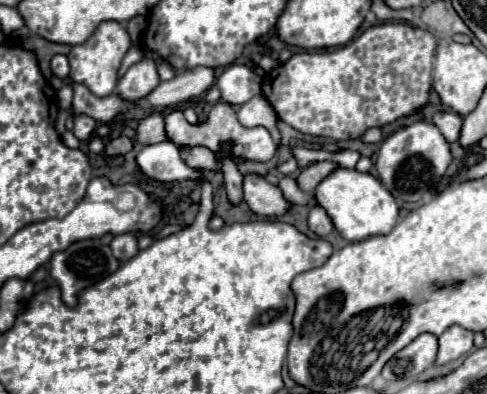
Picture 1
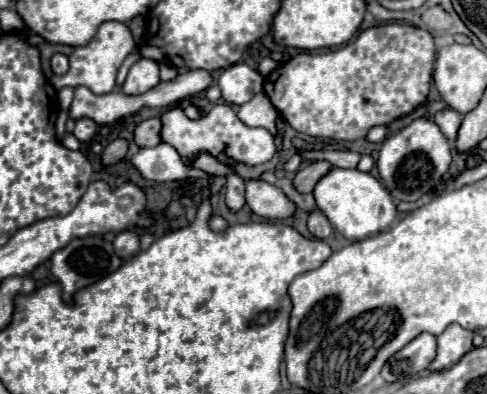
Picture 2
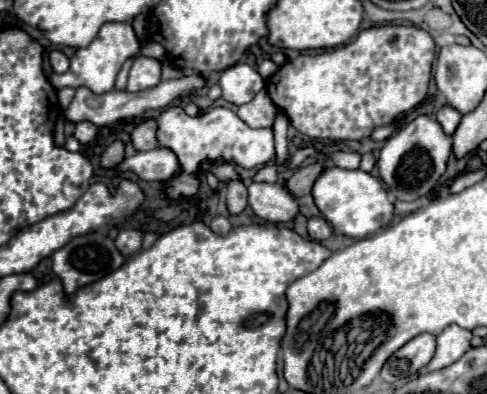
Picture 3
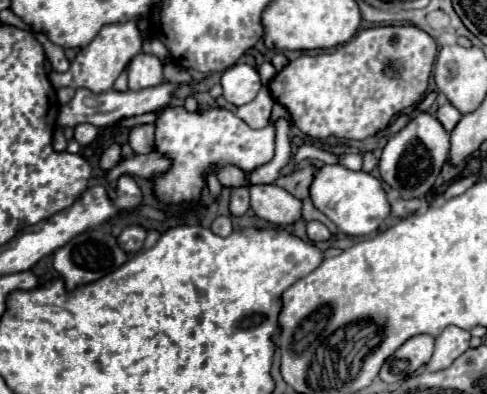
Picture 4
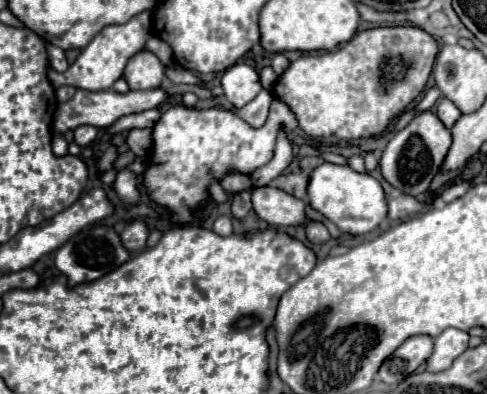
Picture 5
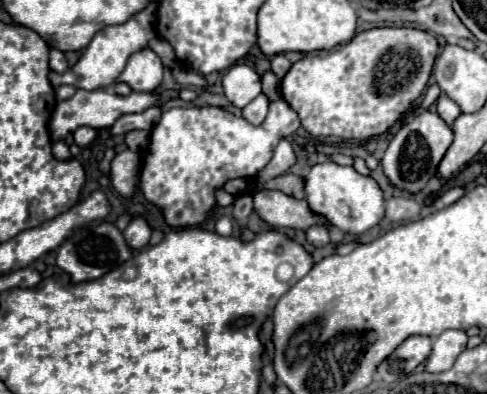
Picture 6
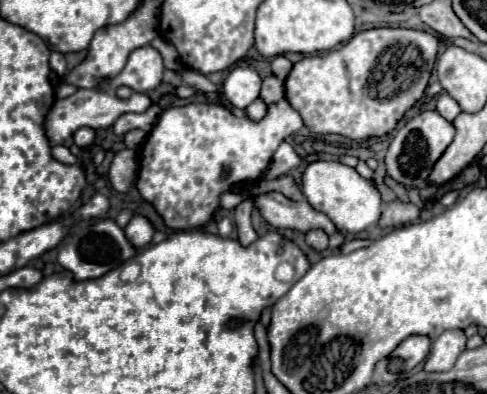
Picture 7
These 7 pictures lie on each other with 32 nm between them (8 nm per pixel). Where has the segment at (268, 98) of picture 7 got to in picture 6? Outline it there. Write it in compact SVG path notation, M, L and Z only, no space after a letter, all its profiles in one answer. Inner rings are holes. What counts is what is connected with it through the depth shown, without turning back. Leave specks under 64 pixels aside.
M268 72L268 74L262 78L262 82L264 82L264 94L268 96L270 102L282 98L282 94L280 94L280 80L278 80L272 72Z

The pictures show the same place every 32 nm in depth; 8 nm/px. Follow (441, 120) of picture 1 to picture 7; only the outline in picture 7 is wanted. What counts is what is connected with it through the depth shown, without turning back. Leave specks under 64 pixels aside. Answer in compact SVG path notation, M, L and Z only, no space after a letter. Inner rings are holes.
M446 92L438 96L438 106L436 106L436 110L438 110L446 120L450 120L450 122L462 112L460 106L458 106L458 102L456 102L452 96L448 96Z

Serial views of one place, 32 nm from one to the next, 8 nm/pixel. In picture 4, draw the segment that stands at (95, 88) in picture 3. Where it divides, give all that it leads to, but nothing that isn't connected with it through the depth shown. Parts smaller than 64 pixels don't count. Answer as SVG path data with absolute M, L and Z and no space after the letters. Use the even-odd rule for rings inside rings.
M134 18L124 24L114 24L114 26L104 26L98 36L78 52L74 62L70 64L68 72L64 74L48 74L50 82L54 88L62 86L72 86L72 88L88 88L92 92L106 92L112 90L114 80L120 76L120 72L126 68L132 56L136 56L142 50L142 44L146 40L146 34L140 32L138 28L140 18Z

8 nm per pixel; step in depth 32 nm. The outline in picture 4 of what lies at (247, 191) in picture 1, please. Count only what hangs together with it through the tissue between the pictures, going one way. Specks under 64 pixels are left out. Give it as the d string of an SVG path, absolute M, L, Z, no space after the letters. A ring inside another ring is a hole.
M272 184L250 186L250 204L258 218L274 226L288 226L302 218L302 200Z

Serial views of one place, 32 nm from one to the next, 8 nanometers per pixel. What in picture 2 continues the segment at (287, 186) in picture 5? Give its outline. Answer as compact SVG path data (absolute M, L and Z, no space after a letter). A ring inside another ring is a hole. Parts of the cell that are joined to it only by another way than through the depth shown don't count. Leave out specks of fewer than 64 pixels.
M310 162L304 168L300 168L294 178L292 178L292 186L300 192L300 194L310 194L316 186L316 182L330 170L328 162Z

